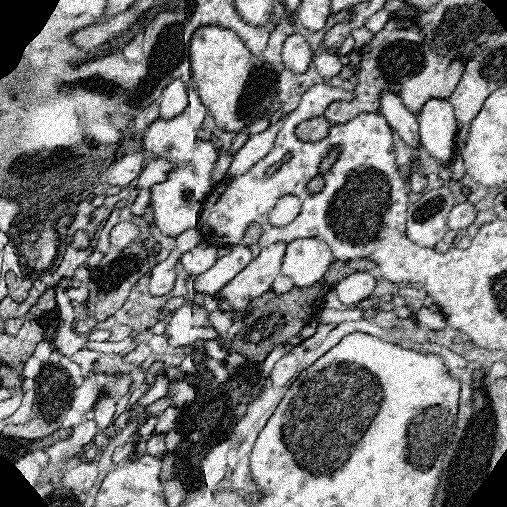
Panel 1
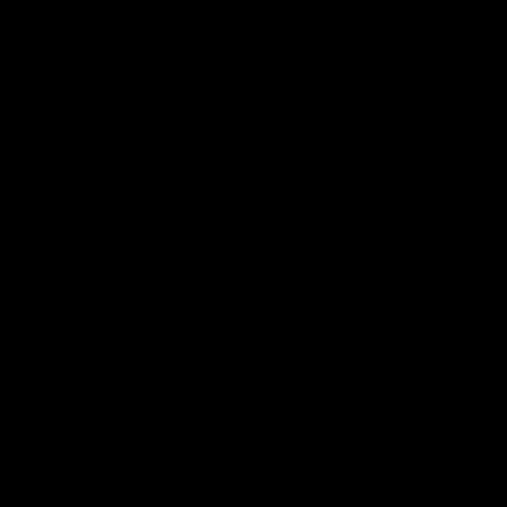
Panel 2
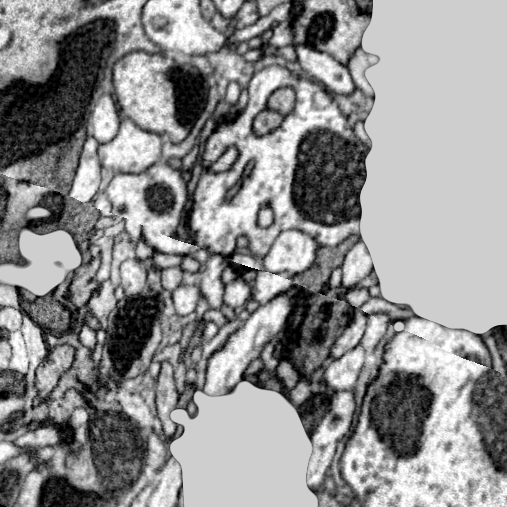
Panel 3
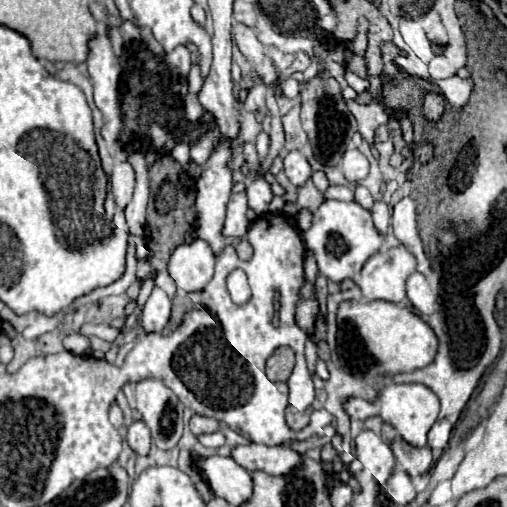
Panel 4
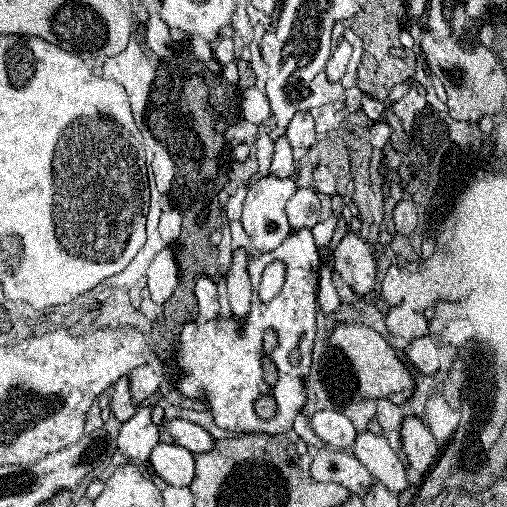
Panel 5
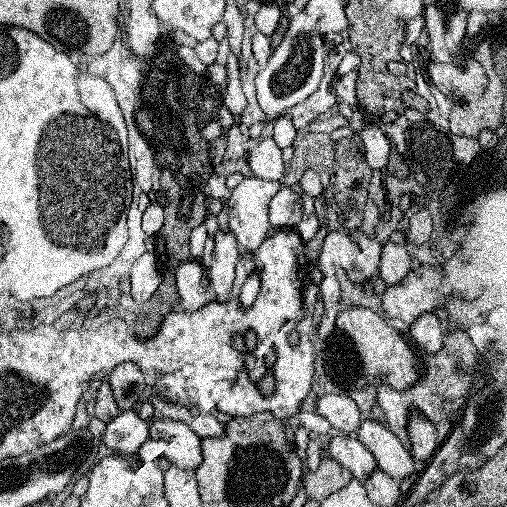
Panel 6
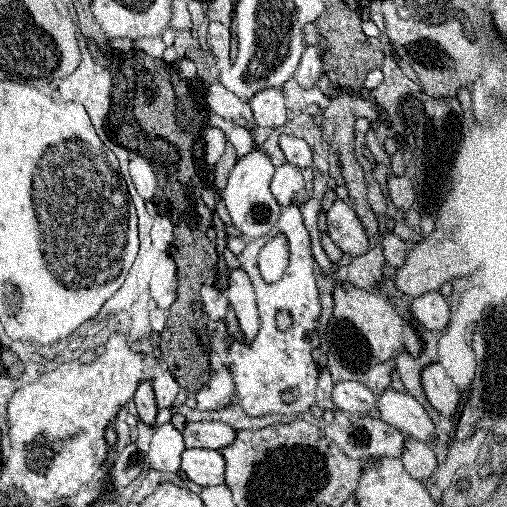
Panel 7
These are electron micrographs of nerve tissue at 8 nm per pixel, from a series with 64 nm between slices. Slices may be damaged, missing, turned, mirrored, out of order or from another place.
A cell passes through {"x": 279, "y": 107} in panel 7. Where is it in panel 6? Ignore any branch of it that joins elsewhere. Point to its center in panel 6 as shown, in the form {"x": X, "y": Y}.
{"x": 284, "y": 136}

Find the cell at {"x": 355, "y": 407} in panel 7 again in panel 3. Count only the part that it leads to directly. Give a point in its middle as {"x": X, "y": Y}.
{"x": 172, "y": 18}

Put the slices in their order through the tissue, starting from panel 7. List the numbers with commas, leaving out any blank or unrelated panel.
7, 5, 6, 1, 4, 3

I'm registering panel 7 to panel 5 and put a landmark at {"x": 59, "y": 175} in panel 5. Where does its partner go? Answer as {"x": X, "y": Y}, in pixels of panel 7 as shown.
{"x": 39, "y": 205}

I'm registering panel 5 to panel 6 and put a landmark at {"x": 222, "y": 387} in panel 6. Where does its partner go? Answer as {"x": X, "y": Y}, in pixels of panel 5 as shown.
{"x": 236, "y": 390}

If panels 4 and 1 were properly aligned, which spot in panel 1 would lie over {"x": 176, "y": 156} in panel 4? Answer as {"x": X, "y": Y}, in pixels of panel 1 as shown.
{"x": 234, "y": 347}

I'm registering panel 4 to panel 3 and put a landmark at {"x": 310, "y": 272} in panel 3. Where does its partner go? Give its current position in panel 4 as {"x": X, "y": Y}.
{"x": 168, "y": 256}

